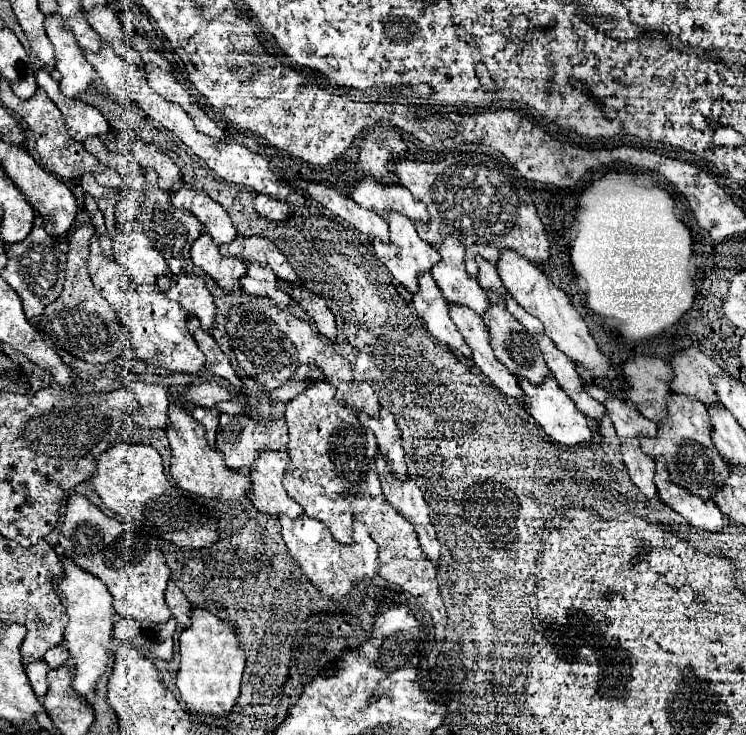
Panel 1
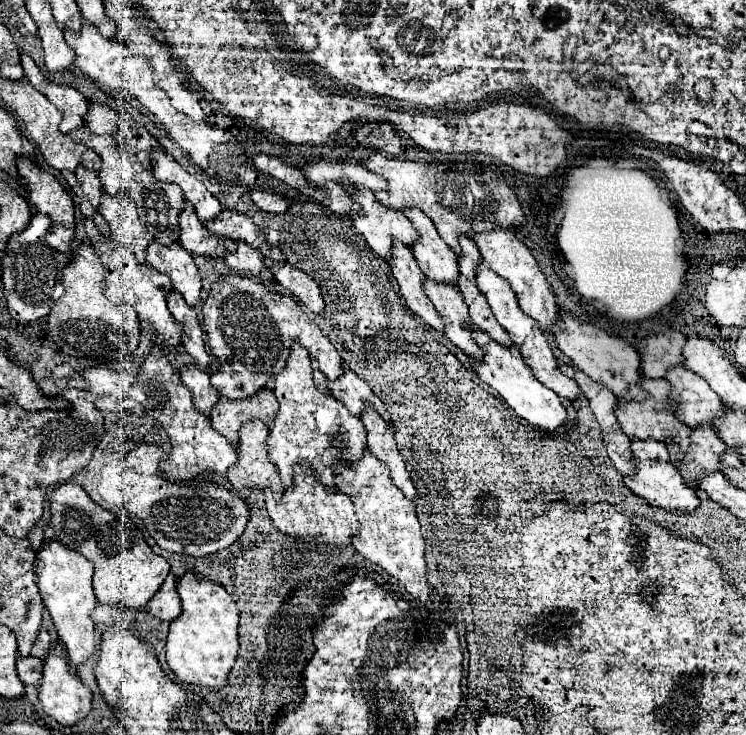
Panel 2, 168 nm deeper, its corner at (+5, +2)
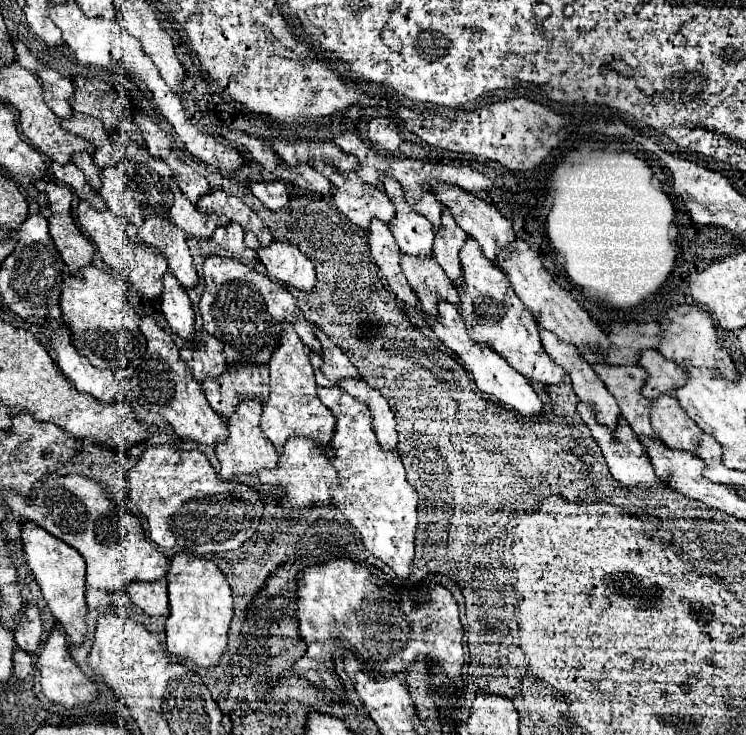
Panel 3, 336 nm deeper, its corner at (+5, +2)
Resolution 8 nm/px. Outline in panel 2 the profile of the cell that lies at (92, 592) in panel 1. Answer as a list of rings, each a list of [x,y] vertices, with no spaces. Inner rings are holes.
[[[50,540],[44,542],[36,552],[34,570],[42,602],[52,616],[60,640],[68,646],[68,658],[72,666],[78,666],[94,654],[94,622],[90,618],[90,610],[96,606],[96,596],[92,590],[94,564],[90,564],[90,560],[86,560],[80,552]]]

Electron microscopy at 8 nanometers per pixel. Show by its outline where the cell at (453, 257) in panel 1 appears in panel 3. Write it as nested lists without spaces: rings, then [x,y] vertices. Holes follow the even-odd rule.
[[[382,180],[384,192],[390,196],[392,204],[396,206],[396,220],[394,226],[390,226],[400,250],[414,258],[430,256],[434,250],[434,230],[426,216],[414,210],[414,206],[406,200],[404,190],[396,180]]]

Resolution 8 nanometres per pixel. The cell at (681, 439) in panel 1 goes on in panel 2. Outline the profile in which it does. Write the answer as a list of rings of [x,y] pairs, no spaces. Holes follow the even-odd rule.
[[[642,378],[640,380],[642,388],[648,392],[648,398],[642,400],[642,402],[634,402],[634,400],[626,400],[626,398],[618,398],[616,400],[616,418],[624,430],[626,436],[630,438],[640,438],[640,440],[646,440],[646,438],[654,438],[654,440],[676,440],[678,446],[680,446],[680,452],[686,452],[688,444],[690,444],[690,428],[680,422],[676,418],[676,414],[668,408],[666,400],[668,400],[668,392],[670,392],[670,382],[666,382],[664,378],[658,378],[658,380],[650,380],[650,378]]]

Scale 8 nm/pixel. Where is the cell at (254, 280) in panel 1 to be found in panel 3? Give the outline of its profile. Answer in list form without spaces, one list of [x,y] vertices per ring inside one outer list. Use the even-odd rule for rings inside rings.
[[[228,224],[226,228],[216,228],[214,230],[214,242],[218,246],[222,246],[224,250],[228,250],[234,258],[240,258],[246,250],[246,244],[244,244],[244,230],[240,228],[240,224]]]

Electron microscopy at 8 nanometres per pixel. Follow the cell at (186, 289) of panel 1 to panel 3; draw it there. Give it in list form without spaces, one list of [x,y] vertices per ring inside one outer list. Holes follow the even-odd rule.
[[[150,216],[138,230],[142,244],[150,250],[164,254],[170,272],[178,278],[180,286],[186,290],[196,288],[198,274],[186,244],[186,234],[172,224],[172,220],[160,220],[160,216]]]

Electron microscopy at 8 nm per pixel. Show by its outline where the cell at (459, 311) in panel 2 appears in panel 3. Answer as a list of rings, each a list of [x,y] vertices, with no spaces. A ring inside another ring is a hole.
[[[402,254],[402,270],[414,292],[418,294],[424,314],[438,316],[438,302],[450,302],[454,306],[460,304],[458,292],[442,272],[438,262],[430,256],[430,260],[414,260],[414,256]]]

